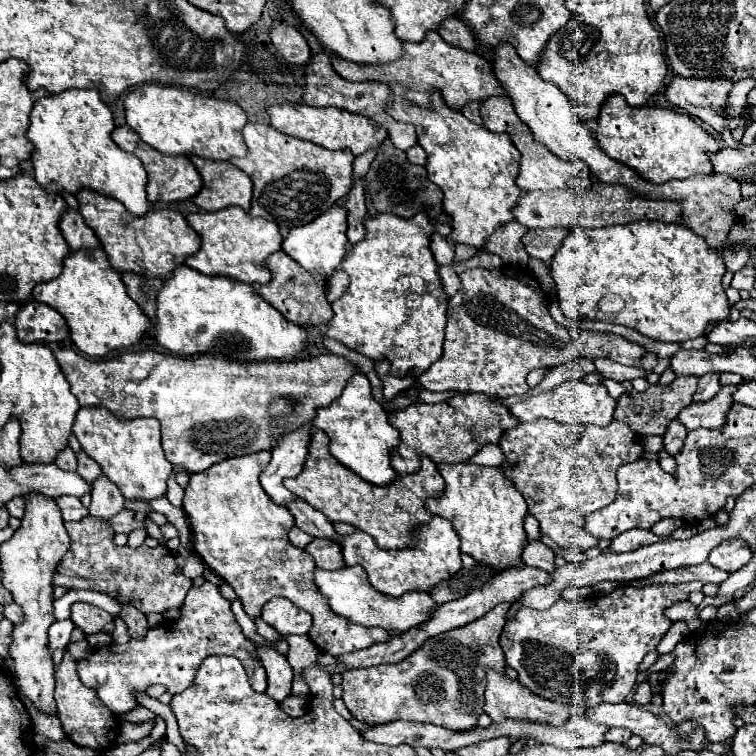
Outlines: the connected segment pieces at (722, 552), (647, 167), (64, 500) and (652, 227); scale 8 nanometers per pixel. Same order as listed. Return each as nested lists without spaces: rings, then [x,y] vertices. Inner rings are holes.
[[[725,540],[709,554],[709,564],[721,568],[725,572],[735,572],[743,568],[751,560],[751,550],[743,540]]]
[[[611,94],[601,106],[595,138],[607,156],[637,170],[639,176],[653,184],[663,184],[673,178],[683,180],[693,174],[711,174],[713,166],[705,152],[721,150],[721,142],[687,114],[661,106],[631,108],[621,94]]]
[[[61,496],[57,500],[57,504],[61,508],[63,520],[81,520],[81,518],[85,518],[89,514],[87,508],[81,504],[81,500],[75,498],[75,496]]]
[[[639,220],[633,224],[619,224],[619,226],[605,226],[605,228],[573,228],[569,232],[569,236],[563,240],[561,248],[555,252],[555,256],[551,260],[551,268],[549,268],[549,276],[553,278],[553,284],[555,284],[559,308],[565,316],[569,316],[571,320],[613,320],[613,324],[623,324],[623,326],[635,328],[637,332],[641,332],[653,340],[659,340],[659,342],[685,342],[685,340],[703,336],[707,322],[729,320],[729,300],[721,286],[723,274],[725,274],[723,258],[719,256],[719,252],[711,250],[701,236],[697,236],[683,224],[667,224],[667,222],[659,222],[659,220],[655,220],[655,222]]]

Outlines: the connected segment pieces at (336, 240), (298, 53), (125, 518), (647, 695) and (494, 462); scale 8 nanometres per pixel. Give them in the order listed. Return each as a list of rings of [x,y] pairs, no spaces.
[[[333,206],[333,208],[329,208],[329,212],[325,212],[323,216],[319,216],[311,224],[303,224],[303,226],[293,228],[289,232],[289,236],[283,240],[283,250],[315,278],[329,280],[335,274],[337,266],[341,264],[341,260],[347,252],[345,250],[345,244],[347,244],[345,230],[347,230],[347,212],[343,206]]]
[[[277,26],[271,30],[273,46],[291,62],[291,64],[305,64],[311,58],[311,50],[307,40],[295,26]]]
[[[121,510],[117,516],[111,516],[109,520],[107,520],[107,524],[113,528],[113,532],[115,534],[129,534],[131,530],[135,530],[135,528],[145,528],[145,524],[143,522],[135,522],[135,518],[133,518],[133,512],[129,512],[129,510]]]
[[[645,680],[637,686],[632,700],[637,704],[647,704],[647,702],[651,702],[651,698],[653,698],[653,688],[651,688],[649,680]]]
[[[485,444],[473,458],[471,462],[481,464],[481,466],[505,466],[505,456],[501,454],[499,444]]]

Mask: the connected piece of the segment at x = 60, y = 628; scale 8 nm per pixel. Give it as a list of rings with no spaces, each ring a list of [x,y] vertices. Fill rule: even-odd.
[[[70,619],[55,621],[49,626],[49,646],[47,648],[51,654],[55,650],[63,650],[69,644],[74,627]]]

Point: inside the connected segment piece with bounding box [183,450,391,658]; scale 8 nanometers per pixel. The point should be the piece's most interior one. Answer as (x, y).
(239, 532)

